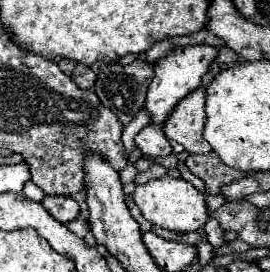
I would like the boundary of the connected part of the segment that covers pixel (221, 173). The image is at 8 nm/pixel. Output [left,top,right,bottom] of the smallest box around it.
[185,153,245,195]

